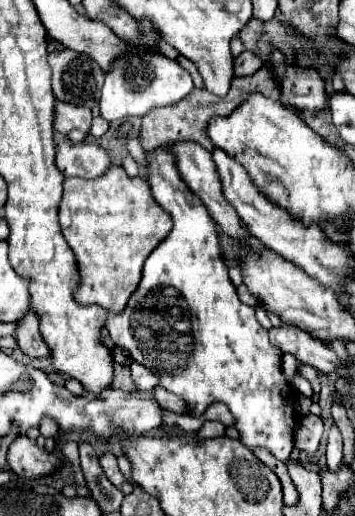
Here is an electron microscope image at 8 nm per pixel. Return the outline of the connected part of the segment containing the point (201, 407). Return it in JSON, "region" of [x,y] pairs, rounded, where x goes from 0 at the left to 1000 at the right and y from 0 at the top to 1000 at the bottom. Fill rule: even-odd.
{"region":[[[445,285],[434,289],[423,300],[417,300],[417,320],[406,328],[406,347],[423,355],[423,370],[434,378],[434,386],[485,417],[485,428],[490,428],[490,440],[485,448],[473,452],[473,459],[417,494],[417,502],[406,506],[406,521],[400,521],[400,541],[394,541],[394,552],[389,560],[377,564],[377,572],[361,579],[361,591],[355,599],[338,607],[338,610],[315,610],[304,607],[304,618],[299,618],[299,638],[315,653],[315,661],[332,669],[332,672],[349,672],[372,684],[377,700],[394,703],[394,707],[411,707],[411,711],[428,711],[439,715],[445,731],[451,731],[451,750],[473,754],[479,762],[490,766],[513,766],[530,781],[535,781],[535,804],[569,804],[580,797],[586,785],[608,781],[608,777],[625,777],[642,785],[642,793],[654,797],[654,804],[665,808],[665,831],[676,835],[676,847],[682,847],[682,859],[704,870],[715,866],[749,866],[777,890],[789,893],[806,893],[828,870],[828,828],[834,828],[834,797],[828,797],[828,762],[817,754],[817,746],[806,746],[800,731],[794,731],[794,680],[783,672],[772,672],[761,661],[755,661],[755,641],[727,626],[721,618],[721,603],[715,595],[699,595],[687,591],[670,572],[665,572],[665,556],[654,552],[648,537],[642,537],[642,517],[625,502],[625,483],[620,483],[620,467],[614,467],[614,444],[608,444],[608,432],[603,424],[586,417],[580,409],[580,397],[530,366],[530,359],[518,355],[518,347],[507,343],[501,335],[501,324],[496,324],[496,304],[490,297],[473,289],[473,285]]]}

